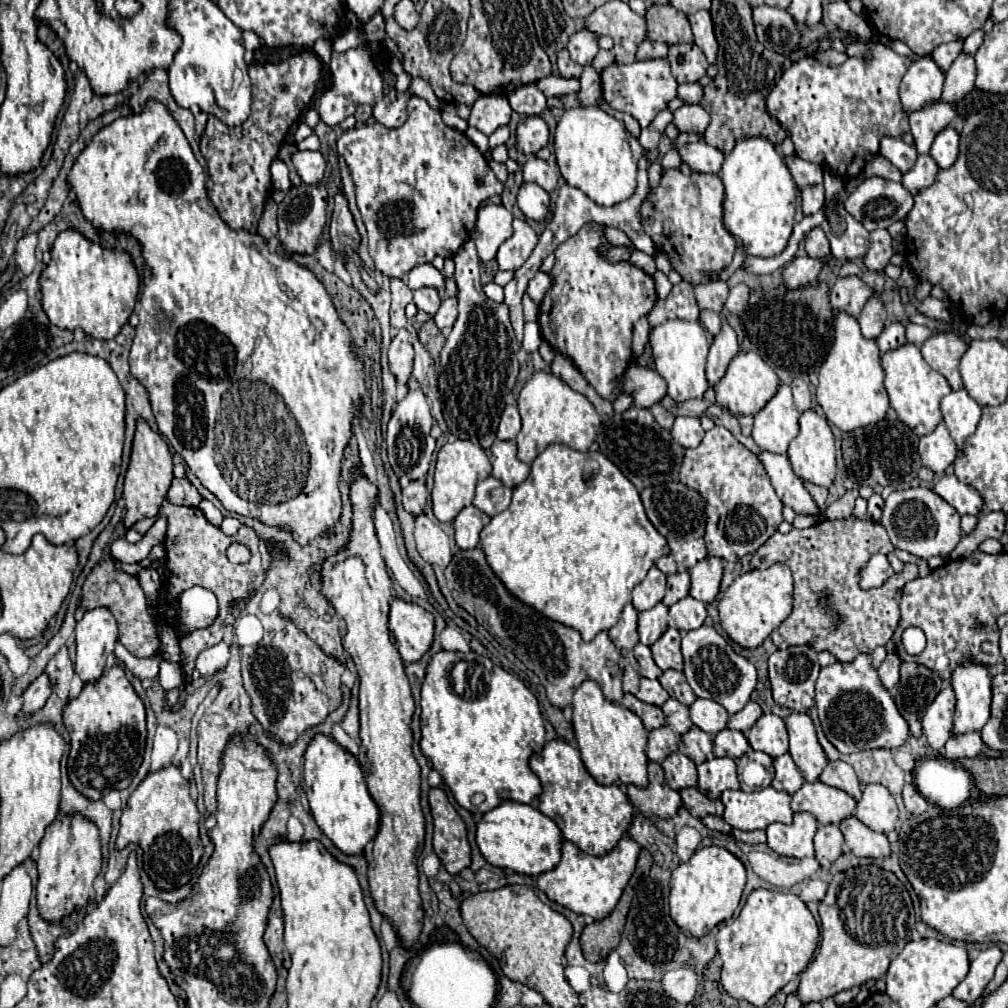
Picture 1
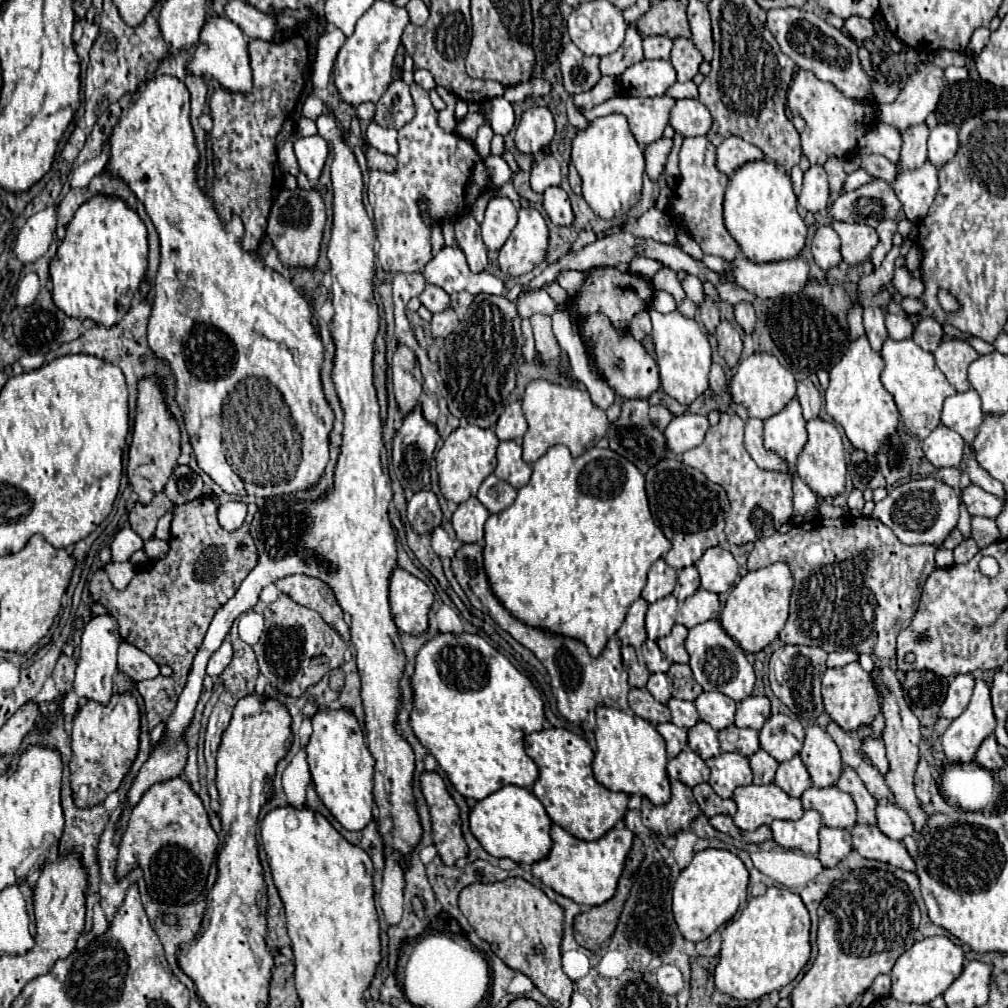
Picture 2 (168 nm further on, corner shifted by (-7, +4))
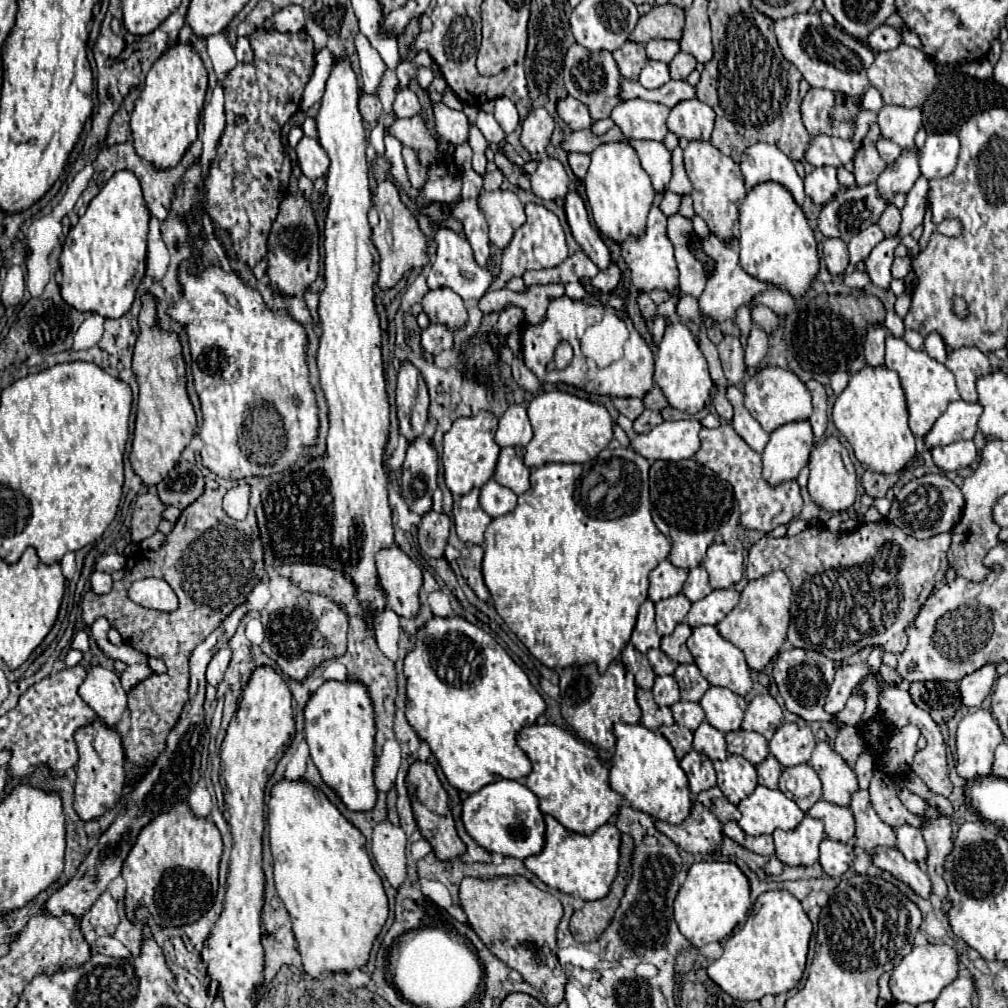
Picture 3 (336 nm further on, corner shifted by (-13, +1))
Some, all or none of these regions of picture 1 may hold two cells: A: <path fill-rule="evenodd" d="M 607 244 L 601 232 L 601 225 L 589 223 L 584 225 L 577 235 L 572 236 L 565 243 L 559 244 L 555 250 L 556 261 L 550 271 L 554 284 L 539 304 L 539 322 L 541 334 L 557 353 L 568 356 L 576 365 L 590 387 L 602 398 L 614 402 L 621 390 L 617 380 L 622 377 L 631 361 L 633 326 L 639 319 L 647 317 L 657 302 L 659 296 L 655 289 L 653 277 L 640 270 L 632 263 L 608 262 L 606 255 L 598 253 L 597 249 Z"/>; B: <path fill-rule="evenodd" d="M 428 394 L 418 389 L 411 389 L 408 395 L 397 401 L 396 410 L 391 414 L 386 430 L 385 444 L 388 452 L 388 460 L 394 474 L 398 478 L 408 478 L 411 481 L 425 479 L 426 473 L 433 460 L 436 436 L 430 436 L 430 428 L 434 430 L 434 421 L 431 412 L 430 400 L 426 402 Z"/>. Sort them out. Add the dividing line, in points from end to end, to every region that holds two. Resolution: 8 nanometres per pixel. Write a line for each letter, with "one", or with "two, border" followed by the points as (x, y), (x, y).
A: one
B: one

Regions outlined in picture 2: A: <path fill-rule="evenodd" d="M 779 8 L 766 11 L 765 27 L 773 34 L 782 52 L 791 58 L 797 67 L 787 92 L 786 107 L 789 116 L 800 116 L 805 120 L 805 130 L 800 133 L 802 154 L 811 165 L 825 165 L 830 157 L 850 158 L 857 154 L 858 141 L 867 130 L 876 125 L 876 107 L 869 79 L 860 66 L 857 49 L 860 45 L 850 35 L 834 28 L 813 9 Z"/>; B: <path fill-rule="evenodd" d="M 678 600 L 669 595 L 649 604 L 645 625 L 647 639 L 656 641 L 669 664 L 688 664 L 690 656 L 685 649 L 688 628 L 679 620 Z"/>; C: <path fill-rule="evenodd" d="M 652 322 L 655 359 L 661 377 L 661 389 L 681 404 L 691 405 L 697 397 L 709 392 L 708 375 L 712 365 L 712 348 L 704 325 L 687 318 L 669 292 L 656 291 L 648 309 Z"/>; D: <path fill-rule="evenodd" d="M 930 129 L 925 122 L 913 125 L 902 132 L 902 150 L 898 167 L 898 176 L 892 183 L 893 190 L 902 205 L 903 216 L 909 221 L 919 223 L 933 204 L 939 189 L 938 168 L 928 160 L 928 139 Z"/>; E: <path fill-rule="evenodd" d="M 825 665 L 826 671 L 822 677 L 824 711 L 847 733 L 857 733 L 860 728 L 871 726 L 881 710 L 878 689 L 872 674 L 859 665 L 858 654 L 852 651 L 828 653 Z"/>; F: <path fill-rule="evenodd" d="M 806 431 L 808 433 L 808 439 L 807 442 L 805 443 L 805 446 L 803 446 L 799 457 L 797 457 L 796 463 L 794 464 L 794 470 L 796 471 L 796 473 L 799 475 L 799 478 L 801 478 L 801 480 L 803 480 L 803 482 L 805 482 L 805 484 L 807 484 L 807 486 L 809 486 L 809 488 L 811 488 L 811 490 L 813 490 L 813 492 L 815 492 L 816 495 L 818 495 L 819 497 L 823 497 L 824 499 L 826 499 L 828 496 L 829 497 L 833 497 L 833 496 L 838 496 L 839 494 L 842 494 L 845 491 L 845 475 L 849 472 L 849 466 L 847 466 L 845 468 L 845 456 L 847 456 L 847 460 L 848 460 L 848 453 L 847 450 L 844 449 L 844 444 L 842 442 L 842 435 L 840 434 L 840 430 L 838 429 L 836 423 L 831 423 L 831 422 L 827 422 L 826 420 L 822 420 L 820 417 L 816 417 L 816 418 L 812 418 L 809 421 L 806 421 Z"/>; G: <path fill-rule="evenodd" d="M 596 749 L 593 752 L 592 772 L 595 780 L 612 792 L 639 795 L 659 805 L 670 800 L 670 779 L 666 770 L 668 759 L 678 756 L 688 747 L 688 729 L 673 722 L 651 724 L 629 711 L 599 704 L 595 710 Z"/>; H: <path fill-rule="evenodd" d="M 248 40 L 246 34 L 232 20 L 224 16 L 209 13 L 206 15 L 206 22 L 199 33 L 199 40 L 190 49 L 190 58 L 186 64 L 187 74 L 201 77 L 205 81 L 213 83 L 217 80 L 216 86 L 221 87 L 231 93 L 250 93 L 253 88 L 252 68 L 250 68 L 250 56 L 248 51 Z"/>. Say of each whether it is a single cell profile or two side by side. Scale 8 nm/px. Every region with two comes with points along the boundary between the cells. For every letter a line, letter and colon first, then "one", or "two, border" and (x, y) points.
A: two, border (797, 69), (811, 71), (819, 79), (832, 83), (850, 98), (864, 98), (874, 103)
B: two, border (678, 621), (672, 626), (667, 635), (659, 637), (656, 641)
C: two, border (650, 309), (657, 309), (663, 313), (672, 311), (675, 308), (678, 309)
D: two, border (927, 160), (918, 167), (912, 167), (909, 170), (901, 170), (899, 172)
E: two, border (857, 661), (853, 660), (837, 667), (826, 667)
F: one
G: two, border (656, 725), (655, 729), (664, 741), (665, 754), (668, 758)
H: one

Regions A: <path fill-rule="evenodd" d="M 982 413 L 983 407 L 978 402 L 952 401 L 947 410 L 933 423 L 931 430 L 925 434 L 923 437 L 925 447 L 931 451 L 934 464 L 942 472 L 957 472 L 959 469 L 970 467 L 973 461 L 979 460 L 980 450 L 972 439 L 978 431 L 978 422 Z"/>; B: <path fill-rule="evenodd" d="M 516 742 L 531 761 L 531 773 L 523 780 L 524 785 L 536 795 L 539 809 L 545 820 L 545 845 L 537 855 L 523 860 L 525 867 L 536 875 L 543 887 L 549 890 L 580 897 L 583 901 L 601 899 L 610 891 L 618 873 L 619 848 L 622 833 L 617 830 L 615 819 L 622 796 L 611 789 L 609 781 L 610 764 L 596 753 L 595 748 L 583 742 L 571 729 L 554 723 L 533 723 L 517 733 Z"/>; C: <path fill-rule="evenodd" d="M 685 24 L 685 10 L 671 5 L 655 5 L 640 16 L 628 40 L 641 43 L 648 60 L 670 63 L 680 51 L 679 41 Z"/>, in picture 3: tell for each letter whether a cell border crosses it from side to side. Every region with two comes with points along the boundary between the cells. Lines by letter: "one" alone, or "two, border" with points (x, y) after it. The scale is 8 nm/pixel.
A: two, border (971, 440), (956, 439), (950, 443), (933, 446), (929, 449)
B: two, border (544, 815), (554, 816), (568, 830), (580, 834), (589, 834), (601, 824), (612, 821)
C: two, border (678, 42), (673, 39), (653, 38), (644, 46)

